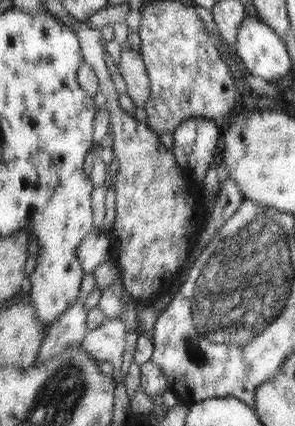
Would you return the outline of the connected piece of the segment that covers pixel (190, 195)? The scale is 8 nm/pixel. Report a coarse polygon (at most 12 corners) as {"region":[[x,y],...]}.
{"region":[[98,75],[117,159],[114,259],[138,299],[166,293],[204,230],[194,178]]}

